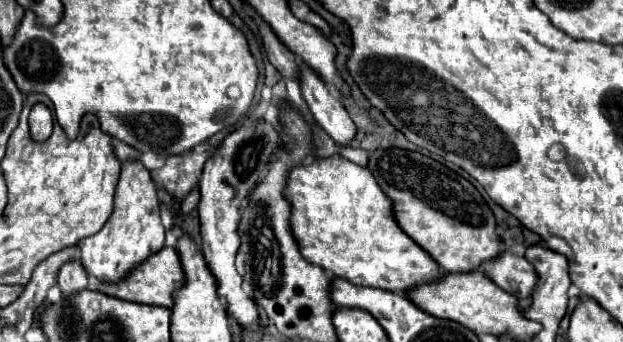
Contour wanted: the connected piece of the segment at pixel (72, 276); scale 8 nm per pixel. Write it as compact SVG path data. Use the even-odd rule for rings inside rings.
M79 258L73 260L71 264L63 264L63 268L59 270L57 282L59 282L61 294L65 298L87 288L87 272L83 272L83 268L79 268Z

